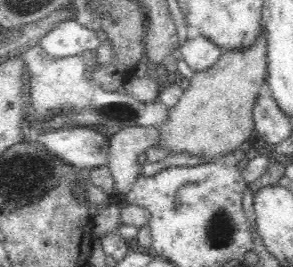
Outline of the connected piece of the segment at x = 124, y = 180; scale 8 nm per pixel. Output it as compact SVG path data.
M122 126L121 130L109 136L108 167L114 178L114 194L125 198L132 189L140 167L137 157L158 141L159 132L155 126Z

